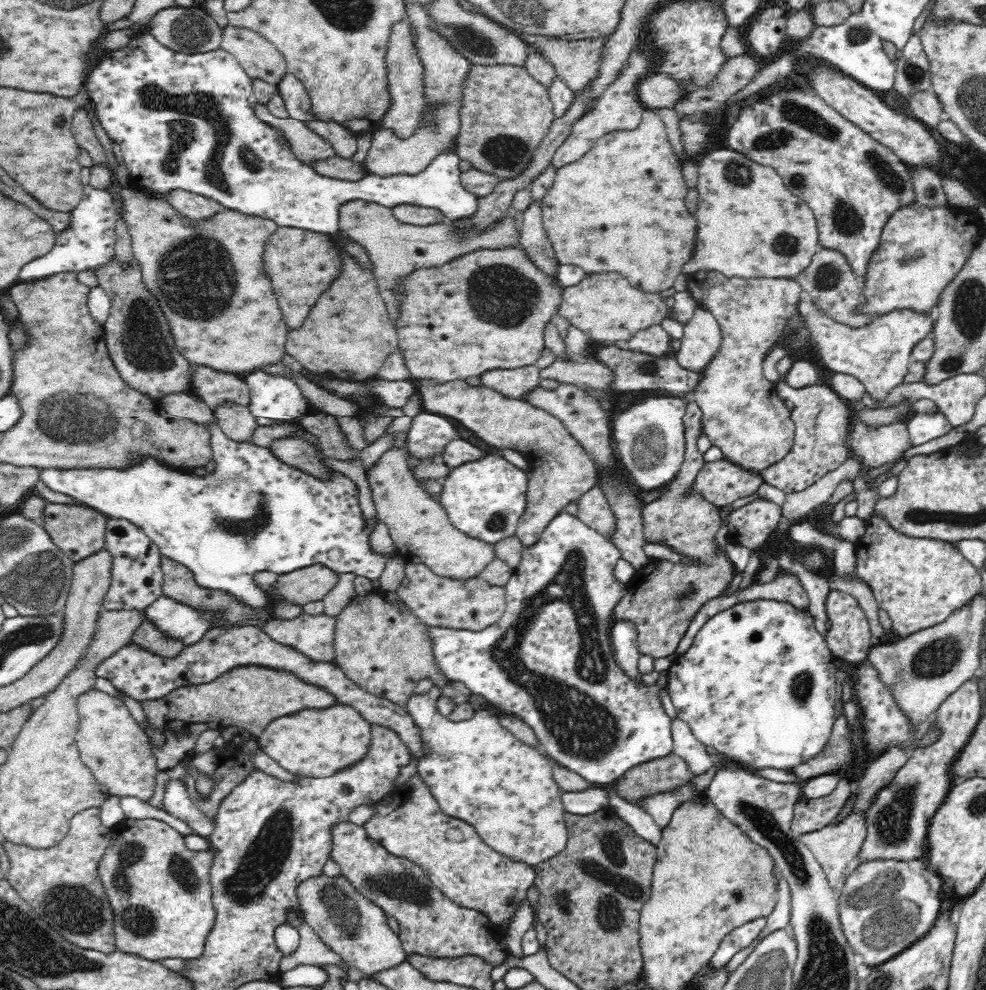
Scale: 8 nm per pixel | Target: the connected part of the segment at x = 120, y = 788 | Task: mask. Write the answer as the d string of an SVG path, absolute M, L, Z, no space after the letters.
M94 690L80 696L78 718L80 726L76 730L76 746L96 780L106 786L110 796L136 796L148 802L156 794L156 778L162 770L156 764L150 736L136 722L128 706L112 694Z

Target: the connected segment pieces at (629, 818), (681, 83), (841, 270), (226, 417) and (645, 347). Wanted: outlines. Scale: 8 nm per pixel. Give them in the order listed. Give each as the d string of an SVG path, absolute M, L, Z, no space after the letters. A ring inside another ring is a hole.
M602 786L602 790L608 792L608 808L612 808L620 820L628 822L640 838L646 838L646 842L650 842L656 848L662 840L662 830L656 824L654 816L648 814L642 806L638 808L638 806L628 804L626 800L622 800L610 786L606 786L606 788Z
M654 74L638 86L640 102L648 110L660 110L660 108L674 108L680 100L688 98L692 94L694 80L674 78L670 74Z
M820 246L816 256L812 258L812 262L808 264L808 268L804 268L804 272L800 272L800 276L796 276L796 282L806 292L812 294L816 306L820 310L824 310L824 314L828 314L832 320L836 320L840 324L856 328L856 326L864 326L878 318L878 316L868 316L868 314L856 312L856 306L862 302L862 280L848 264L848 256L838 250Z
M222 402L212 412L224 436L228 436L234 442L250 442L250 436L258 424L256 418L250 414L248 406L236 402Z
M652 326L652 328L638 332L632 340L616 342L616 344L624 350L652 354L656 358L666 358L666 354L670 352L670 340L672 340L672 336L668 336L668 332L662 326Z

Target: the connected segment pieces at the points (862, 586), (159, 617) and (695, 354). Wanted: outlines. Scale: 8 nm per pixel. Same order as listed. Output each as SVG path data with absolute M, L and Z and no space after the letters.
M834 574L834 578L830 578L830 588L832 590L842 590L842 592L848 592L852 594L858 602L860 602L860 608L864 610L864 614L868 616L868 622L870 622L870 632L872 632L872 638L882 638L886 634L884 626L880 624L880 618L878 618L878 610L880 610L880 604L876 602L876 596L874 592L868 588L866 582L862 582L860 578L840 578Z
M160 596L142 612L144 622L150 622L164 638L178 640L184 648L200 642L214 622L212 612L196 612L166 596Z
M698 308L694 318L684 326L682 348L676 352L678 366L690 372L704 372L706 364L718 352L720 342L722 332L714 314Z

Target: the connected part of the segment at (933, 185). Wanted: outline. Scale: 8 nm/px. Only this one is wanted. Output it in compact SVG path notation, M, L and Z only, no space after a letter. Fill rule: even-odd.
M908 166L908 172L914 182L914 192L916 192L916 202L926 204L930 208L934 206L944 206L948 208L948 196L942 188L940 176L934 168L928 166Z

